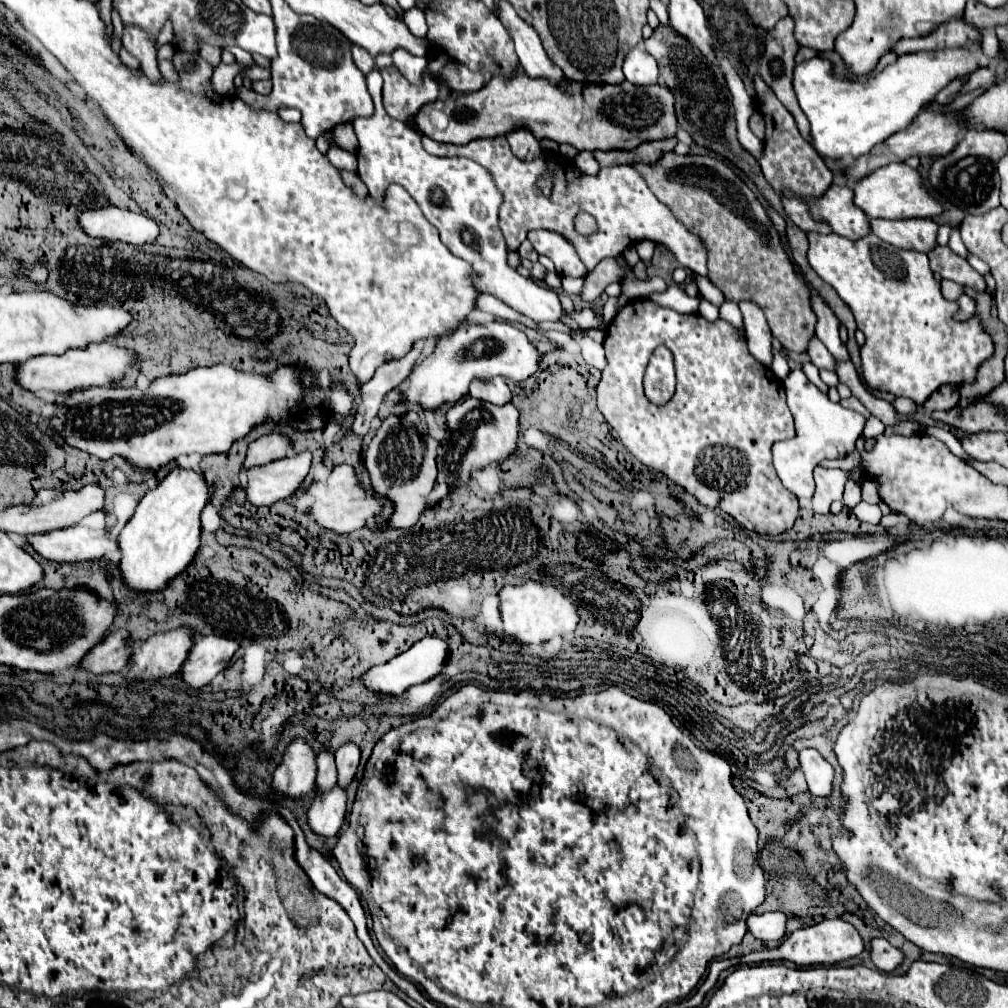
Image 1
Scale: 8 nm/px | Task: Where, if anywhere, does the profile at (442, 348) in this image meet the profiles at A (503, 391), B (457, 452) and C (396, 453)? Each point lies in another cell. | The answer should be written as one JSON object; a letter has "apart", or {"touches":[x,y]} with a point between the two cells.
{"A":{"touches":[484,382]},"B":{"touches":[461,399]},"C":{"touches":[414,410]}}

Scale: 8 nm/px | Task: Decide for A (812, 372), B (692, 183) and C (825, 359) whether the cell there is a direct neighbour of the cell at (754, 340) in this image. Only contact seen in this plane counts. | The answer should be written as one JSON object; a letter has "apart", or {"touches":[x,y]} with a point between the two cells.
{"A":"apart","B":{"touches":[762,311]},"C":"apart"}

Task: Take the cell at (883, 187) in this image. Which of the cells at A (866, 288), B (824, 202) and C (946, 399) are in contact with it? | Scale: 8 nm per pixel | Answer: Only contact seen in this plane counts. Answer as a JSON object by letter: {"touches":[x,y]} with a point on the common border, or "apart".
{"A":"apart","B":{"touches":[855,205]},"C":"apart"}

